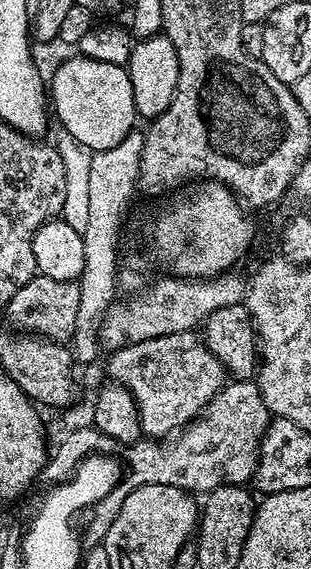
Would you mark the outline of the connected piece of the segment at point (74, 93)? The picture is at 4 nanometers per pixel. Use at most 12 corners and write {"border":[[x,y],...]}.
{"border":[[70,57],[58,117],[91,151],[136,121],[130,74]]}

